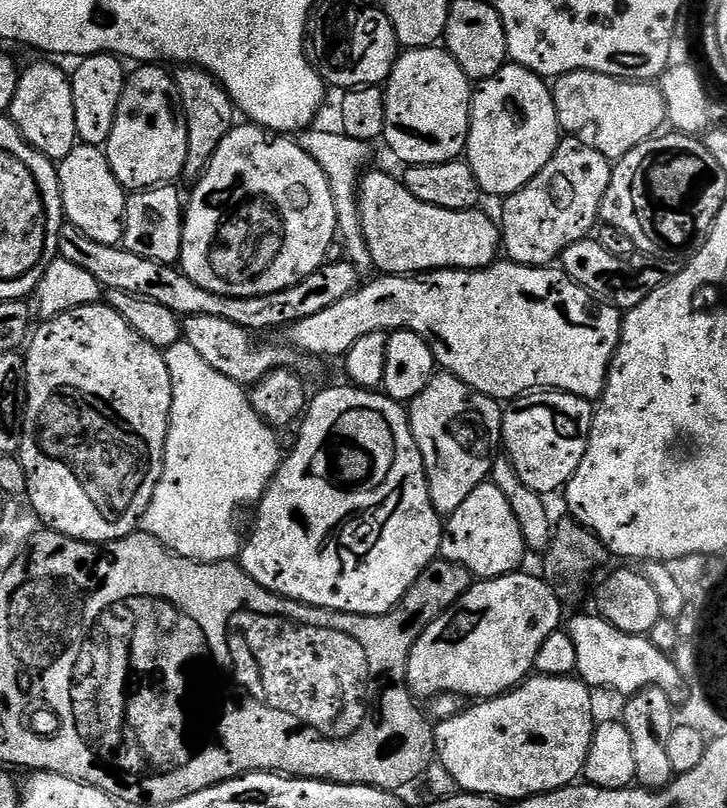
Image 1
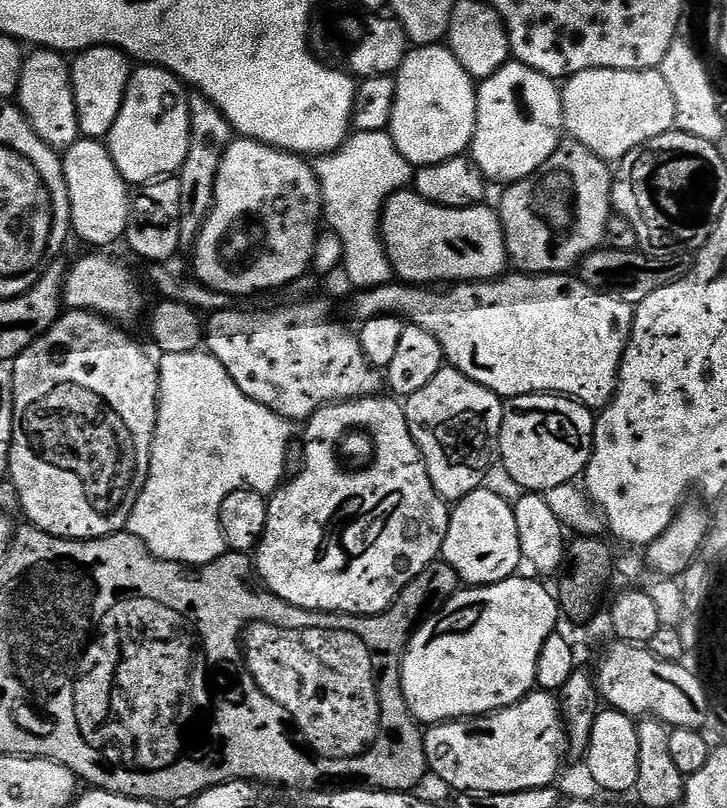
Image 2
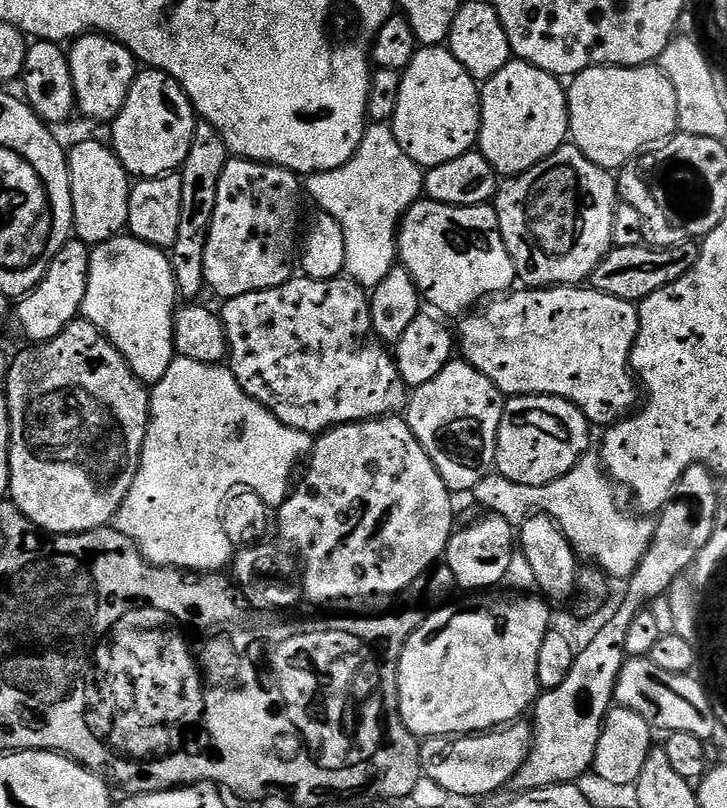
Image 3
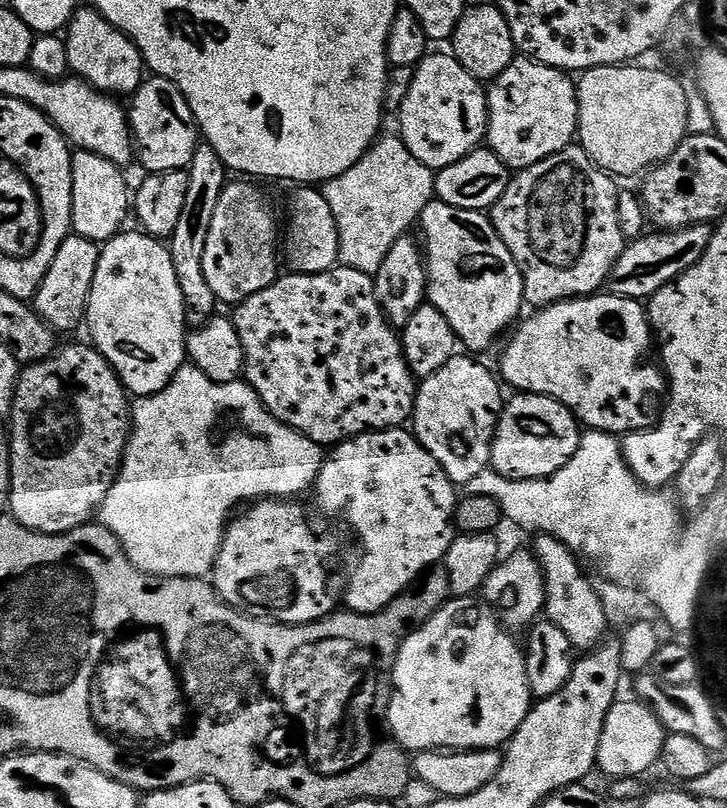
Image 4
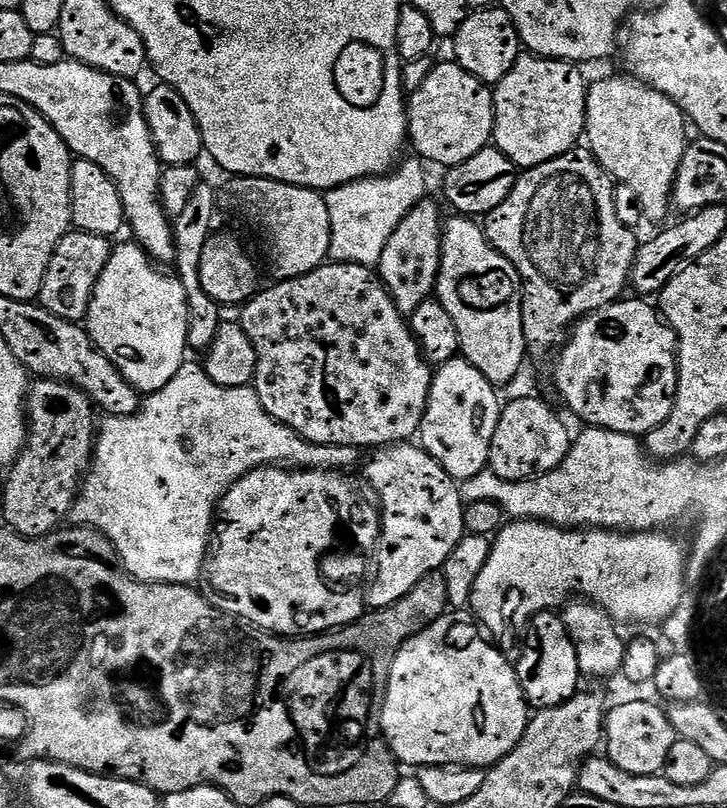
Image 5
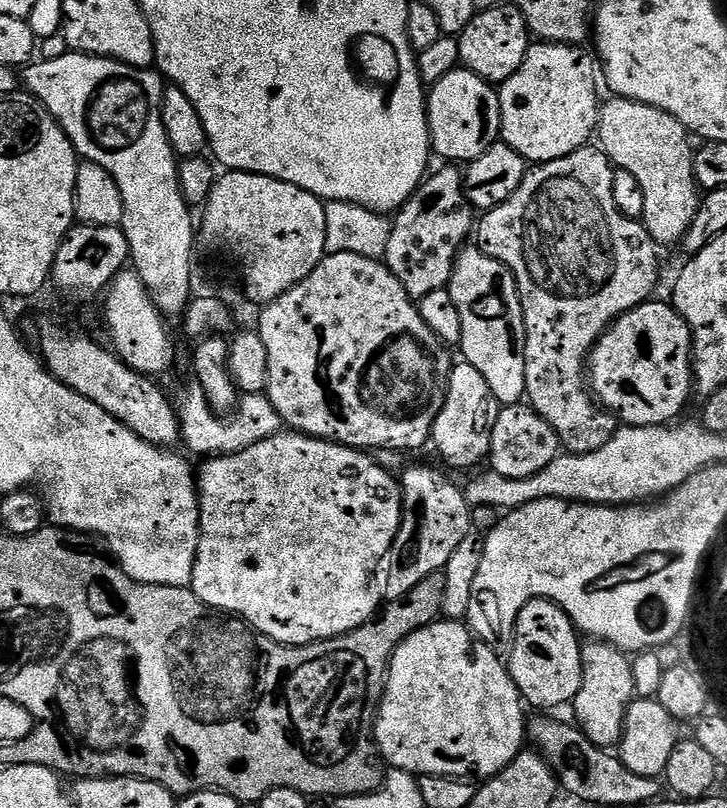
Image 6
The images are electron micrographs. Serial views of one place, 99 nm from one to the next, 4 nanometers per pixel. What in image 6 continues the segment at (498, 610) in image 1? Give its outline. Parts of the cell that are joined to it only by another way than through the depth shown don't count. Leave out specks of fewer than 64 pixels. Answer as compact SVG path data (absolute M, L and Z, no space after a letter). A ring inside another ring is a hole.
M441 618L435 624L426 626L406 642L398 646L398 650L388 663L388 675L384 681L384 695L374 712L374 735L376 747L380 749L381 757L385 765L402 772L411 772L417 777L421 776L451 776L453 778L472 778L468 776L480 776L479 778L491 778L497 776L503 768L510 766L512 759L520 755L526 744L526 719L524 720L525 705L522 703L520 691L508 673L505 661L495 656L493 649L487 644L480 643L472 634L472 629L467 623Z

